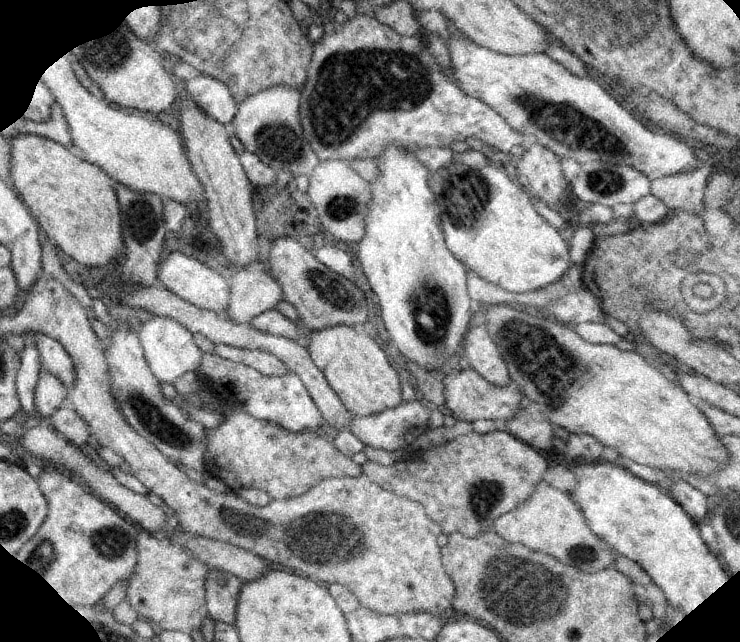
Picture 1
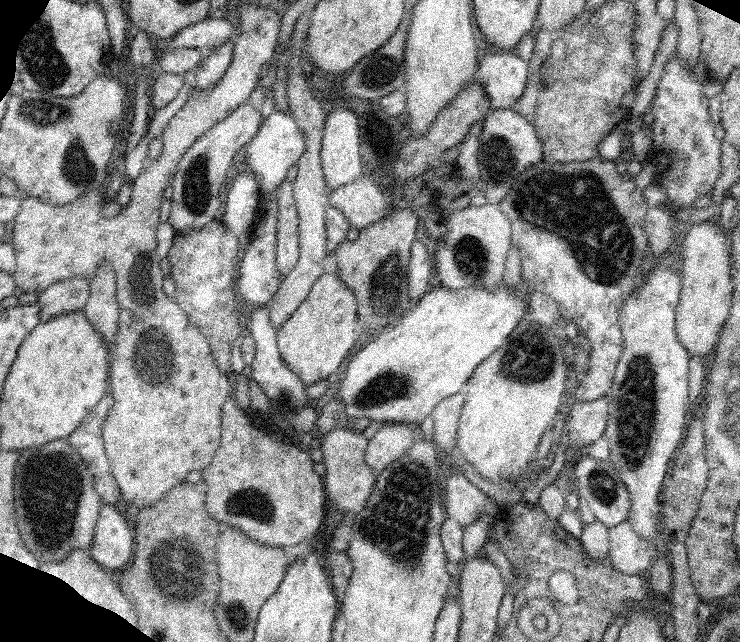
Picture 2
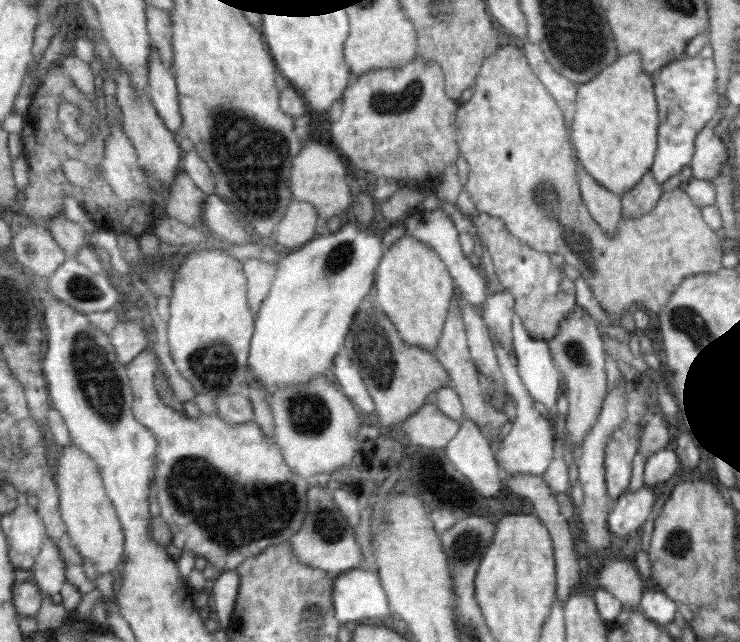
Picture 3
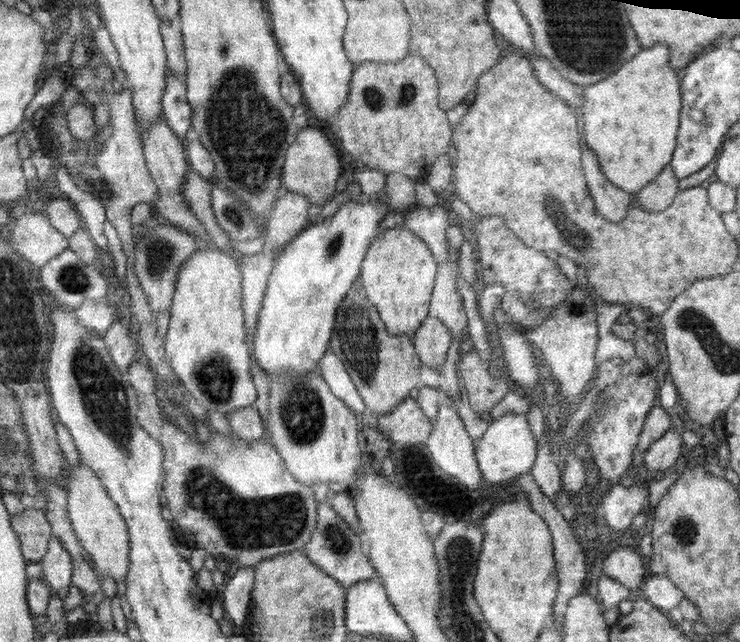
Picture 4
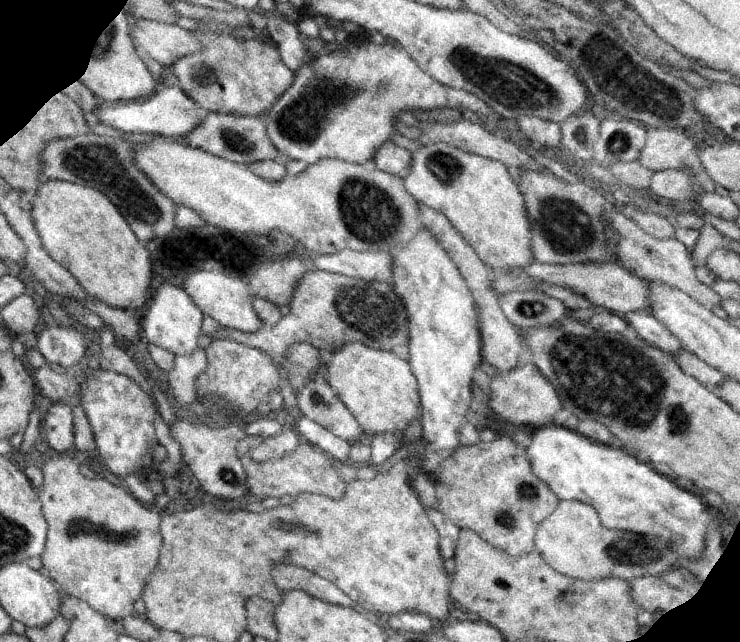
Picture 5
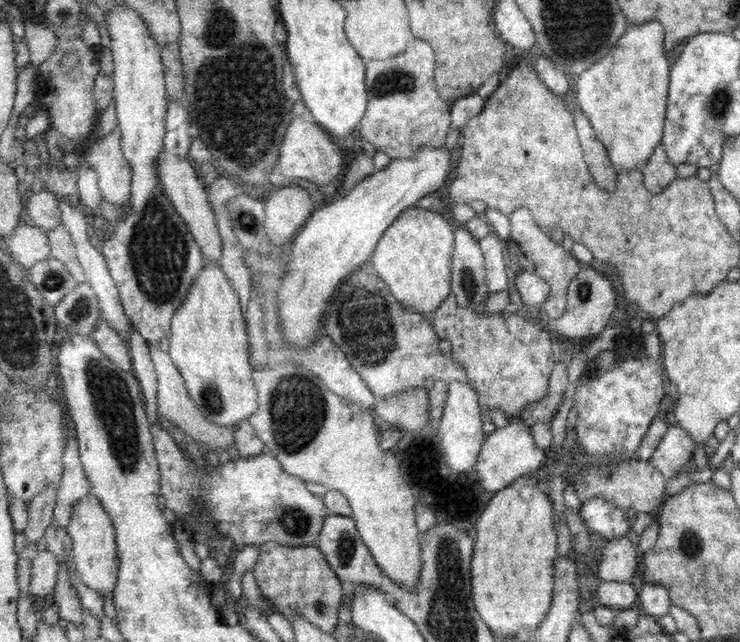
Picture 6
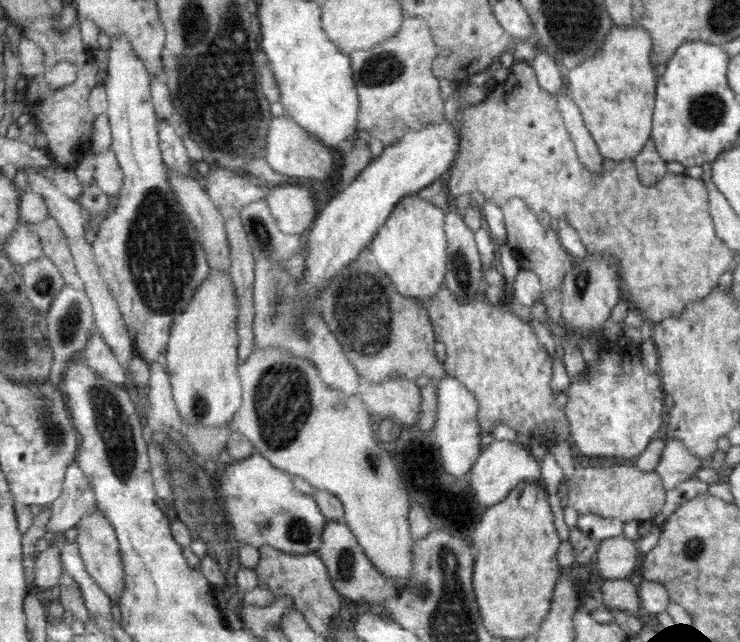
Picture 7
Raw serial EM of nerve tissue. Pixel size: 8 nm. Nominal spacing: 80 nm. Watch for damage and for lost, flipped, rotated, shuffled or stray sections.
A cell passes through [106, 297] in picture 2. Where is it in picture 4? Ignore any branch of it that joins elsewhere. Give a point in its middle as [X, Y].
[612, 203]

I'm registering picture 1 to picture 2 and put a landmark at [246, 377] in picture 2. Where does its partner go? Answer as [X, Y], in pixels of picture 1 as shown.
[372, 458]

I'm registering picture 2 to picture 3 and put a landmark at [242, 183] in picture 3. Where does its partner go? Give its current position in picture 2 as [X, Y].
[418, 514]

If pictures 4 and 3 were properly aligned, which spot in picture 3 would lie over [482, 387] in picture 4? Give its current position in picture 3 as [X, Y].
[504, 394]

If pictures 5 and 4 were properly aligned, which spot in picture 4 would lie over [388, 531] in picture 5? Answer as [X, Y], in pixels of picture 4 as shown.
[496, 158]

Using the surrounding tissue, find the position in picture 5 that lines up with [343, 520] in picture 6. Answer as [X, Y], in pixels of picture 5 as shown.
[254, 159]

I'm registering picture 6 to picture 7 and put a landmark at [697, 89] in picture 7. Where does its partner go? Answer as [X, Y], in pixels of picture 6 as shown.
[710, 79]

